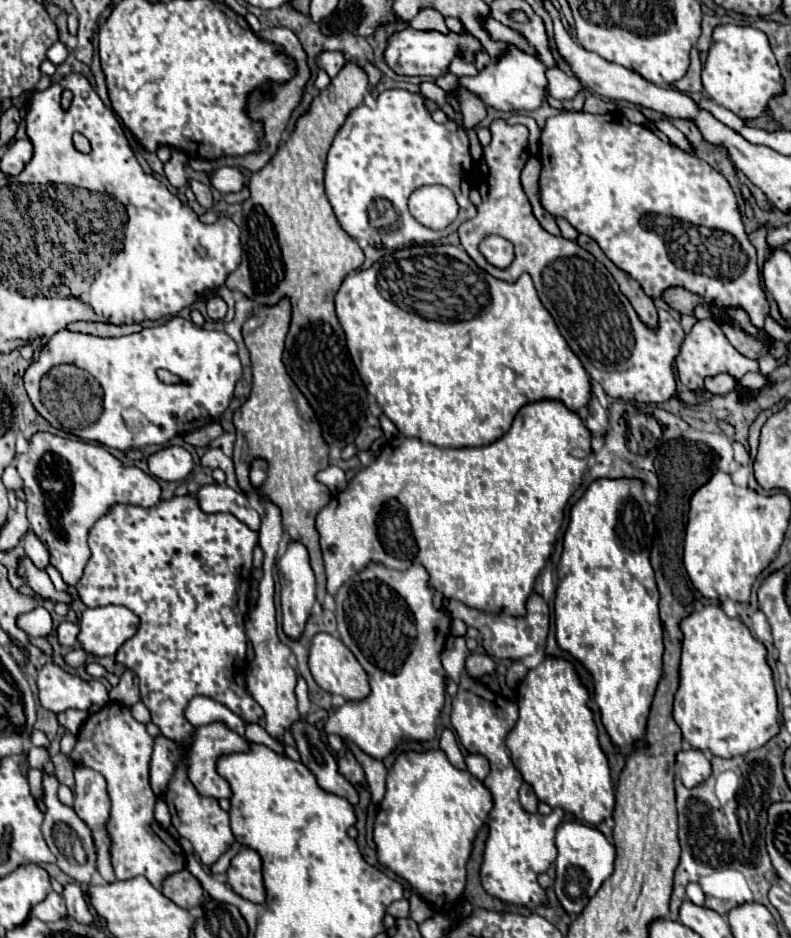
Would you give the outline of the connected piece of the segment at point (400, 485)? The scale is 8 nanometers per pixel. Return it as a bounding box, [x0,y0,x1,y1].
[317,399,591,615]

